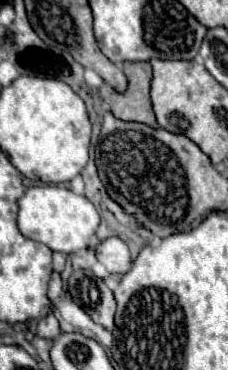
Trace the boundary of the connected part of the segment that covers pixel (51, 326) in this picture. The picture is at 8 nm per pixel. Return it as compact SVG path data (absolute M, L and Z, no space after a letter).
M47 315L47 317L43 317L39 323L37 323L37 335L39 337L45 337L45 339L55 339L55 337L59 337L59 321L55 319L55 315Z

